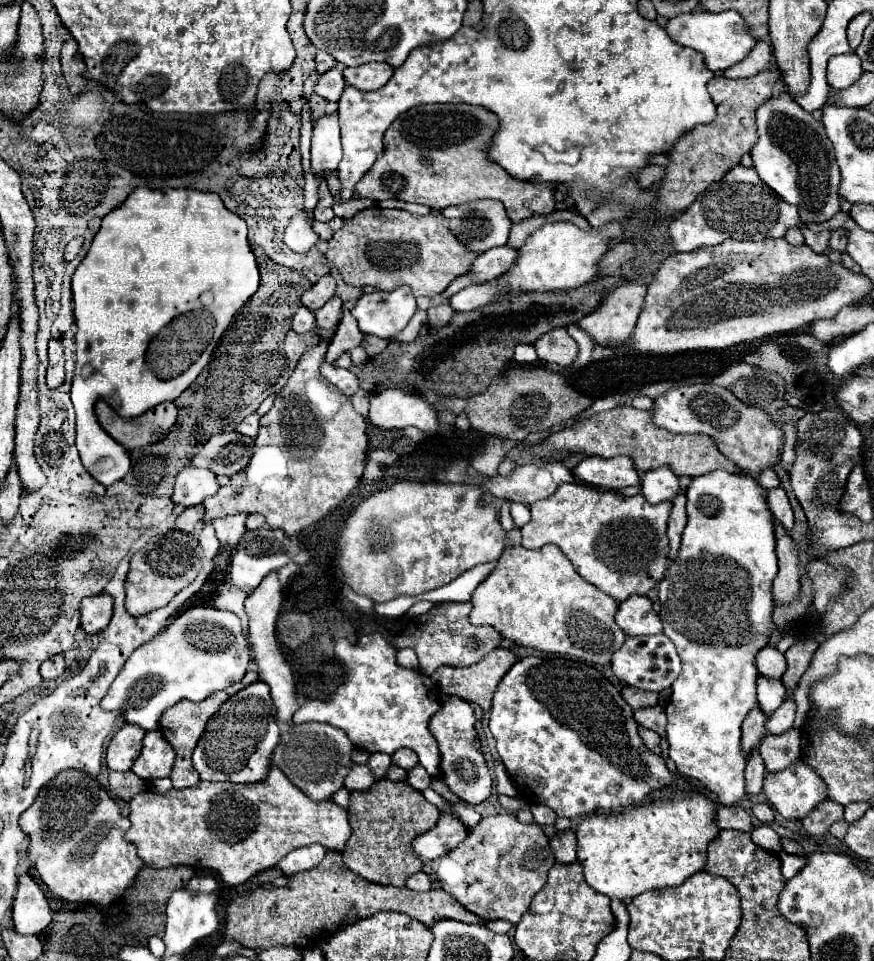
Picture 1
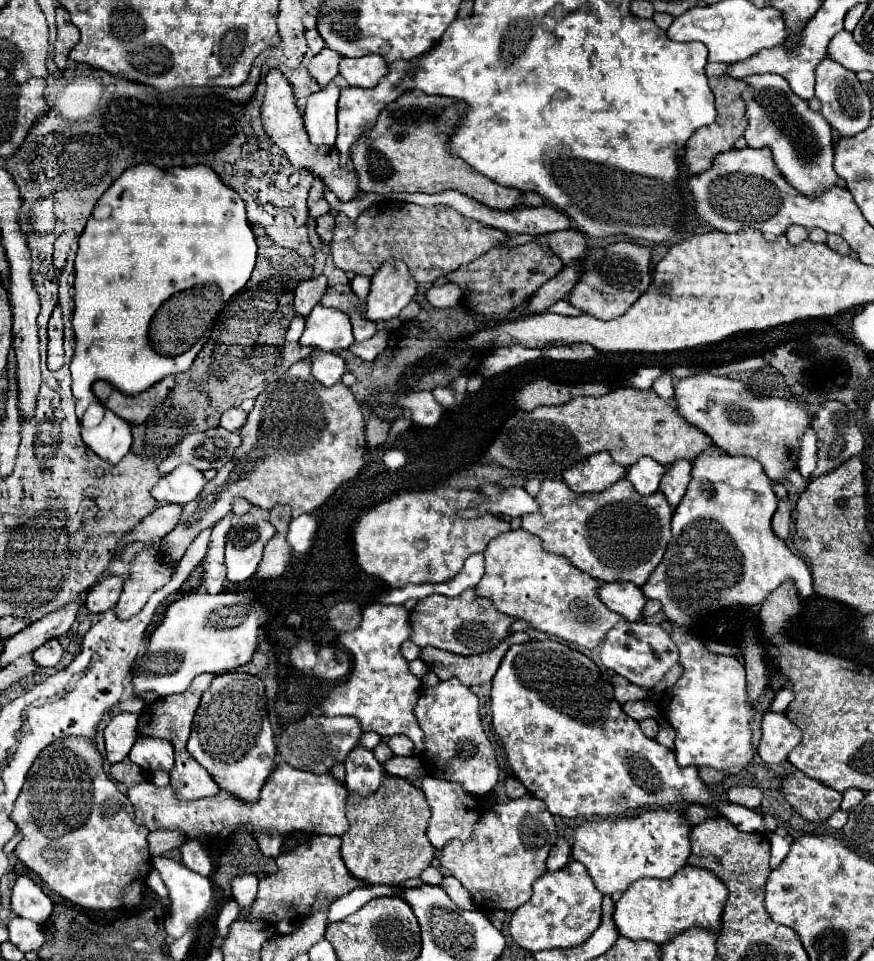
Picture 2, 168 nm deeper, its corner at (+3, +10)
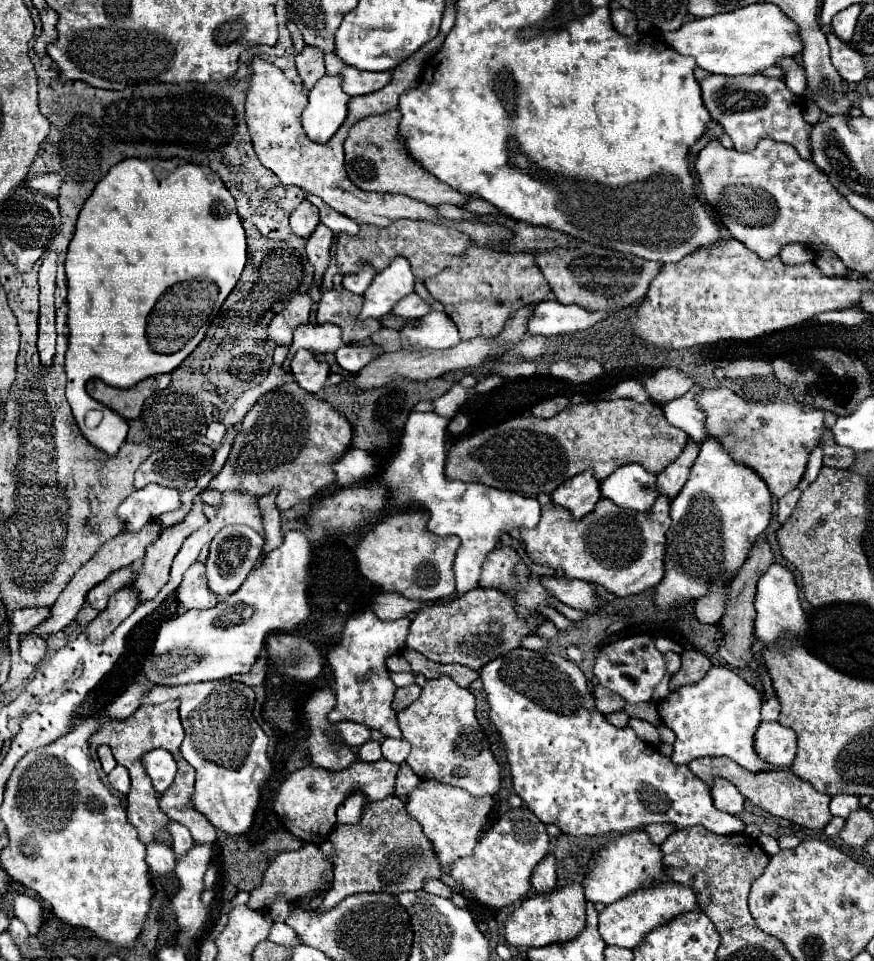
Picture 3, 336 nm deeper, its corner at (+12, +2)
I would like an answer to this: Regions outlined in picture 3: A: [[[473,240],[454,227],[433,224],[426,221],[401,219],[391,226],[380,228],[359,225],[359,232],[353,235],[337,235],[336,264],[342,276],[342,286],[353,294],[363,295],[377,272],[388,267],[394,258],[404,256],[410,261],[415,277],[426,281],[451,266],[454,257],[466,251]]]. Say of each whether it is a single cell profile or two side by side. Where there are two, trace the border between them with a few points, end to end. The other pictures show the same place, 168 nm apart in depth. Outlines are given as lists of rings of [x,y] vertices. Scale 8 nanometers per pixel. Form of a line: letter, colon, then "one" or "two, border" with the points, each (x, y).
A: two, border (377, 271), (371, 265), (364, 262), (355, 271), (343, 275)

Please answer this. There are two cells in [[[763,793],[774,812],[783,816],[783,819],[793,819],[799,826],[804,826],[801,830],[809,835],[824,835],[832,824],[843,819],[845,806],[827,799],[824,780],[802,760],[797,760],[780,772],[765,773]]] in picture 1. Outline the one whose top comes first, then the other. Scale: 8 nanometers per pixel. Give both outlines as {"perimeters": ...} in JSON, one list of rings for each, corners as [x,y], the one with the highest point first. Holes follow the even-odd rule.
{"perimeters":[[[[797,760],[795,764],[780,772],[765,773],[763,793],[774,812],[783,816],[783,819],[793,819],[796,823],[827,799],[824,780],[802,760]]],[[[830,799],[823,800],[816,808],[810,811],[805,818],[798,821],[802,831],[809,835],[824,835],[829,832],[832,824],[843,819],[845,806]]]]}

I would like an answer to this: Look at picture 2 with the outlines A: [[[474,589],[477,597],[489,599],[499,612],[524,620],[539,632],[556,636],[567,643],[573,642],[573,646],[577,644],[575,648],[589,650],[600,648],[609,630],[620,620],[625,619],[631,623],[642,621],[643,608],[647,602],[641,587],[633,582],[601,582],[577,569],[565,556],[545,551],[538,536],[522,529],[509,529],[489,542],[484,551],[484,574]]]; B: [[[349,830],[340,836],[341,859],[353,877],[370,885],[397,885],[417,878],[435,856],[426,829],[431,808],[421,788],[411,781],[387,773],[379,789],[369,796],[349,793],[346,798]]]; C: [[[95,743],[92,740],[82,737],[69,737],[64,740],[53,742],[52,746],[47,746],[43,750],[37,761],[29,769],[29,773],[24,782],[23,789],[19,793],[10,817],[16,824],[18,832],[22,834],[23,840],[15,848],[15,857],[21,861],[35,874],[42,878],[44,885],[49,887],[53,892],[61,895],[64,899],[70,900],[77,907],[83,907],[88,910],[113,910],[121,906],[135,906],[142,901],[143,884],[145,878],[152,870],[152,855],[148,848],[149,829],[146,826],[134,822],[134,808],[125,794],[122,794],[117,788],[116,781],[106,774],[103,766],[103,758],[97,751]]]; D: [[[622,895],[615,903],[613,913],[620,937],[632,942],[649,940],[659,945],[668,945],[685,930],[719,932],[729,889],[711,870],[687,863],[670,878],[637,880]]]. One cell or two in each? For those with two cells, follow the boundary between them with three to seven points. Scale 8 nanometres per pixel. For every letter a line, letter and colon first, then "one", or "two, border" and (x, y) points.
A: two, border (601, 582), (598, 585), (598, 597), (622, 618)
B: one
C: one
D: one

